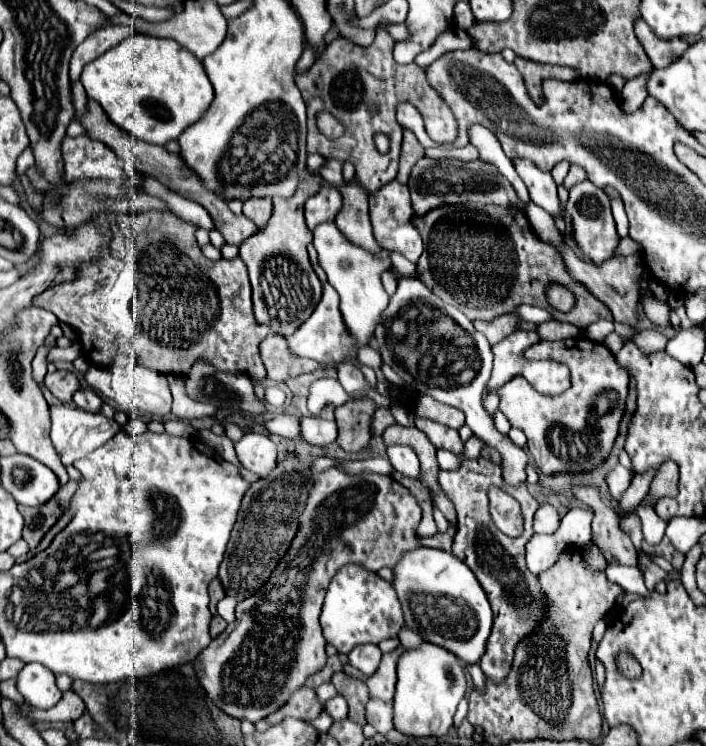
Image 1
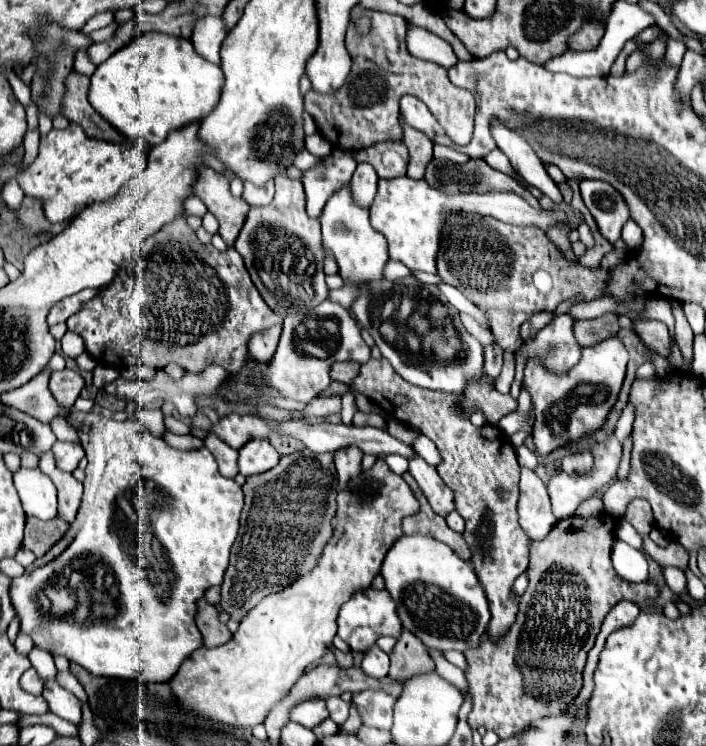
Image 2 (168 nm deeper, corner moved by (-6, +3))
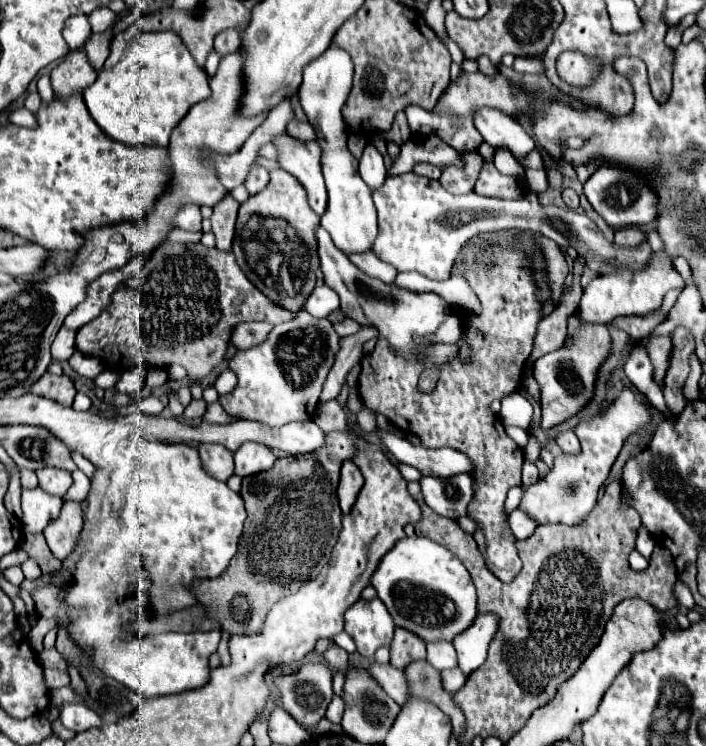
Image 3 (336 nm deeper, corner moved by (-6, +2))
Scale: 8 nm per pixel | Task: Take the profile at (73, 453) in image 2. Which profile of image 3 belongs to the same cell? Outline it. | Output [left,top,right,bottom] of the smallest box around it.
[36,467,72,497]

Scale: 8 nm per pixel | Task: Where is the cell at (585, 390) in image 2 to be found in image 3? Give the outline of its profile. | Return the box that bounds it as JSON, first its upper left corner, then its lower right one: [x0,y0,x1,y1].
[534,313,610,429]

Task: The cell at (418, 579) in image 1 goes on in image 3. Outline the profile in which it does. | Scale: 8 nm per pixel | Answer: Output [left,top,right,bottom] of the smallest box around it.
[372,537,476,643]

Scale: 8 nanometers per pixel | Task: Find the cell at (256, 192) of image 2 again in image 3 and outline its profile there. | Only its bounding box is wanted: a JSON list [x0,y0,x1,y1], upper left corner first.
[246,165,270,195]

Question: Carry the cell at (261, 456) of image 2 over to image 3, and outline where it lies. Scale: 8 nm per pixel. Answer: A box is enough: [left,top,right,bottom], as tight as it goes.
[234,441,276,477]

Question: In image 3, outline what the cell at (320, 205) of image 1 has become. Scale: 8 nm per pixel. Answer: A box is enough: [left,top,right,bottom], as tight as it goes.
[272,133,328,215]

